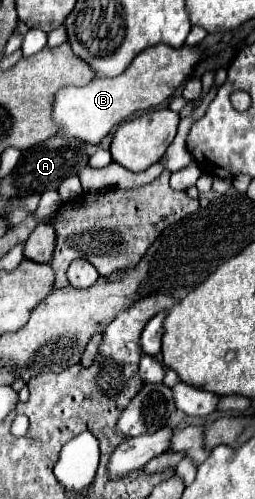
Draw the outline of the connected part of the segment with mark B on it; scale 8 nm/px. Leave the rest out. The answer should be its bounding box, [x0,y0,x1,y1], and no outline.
[51,45,199,145]

